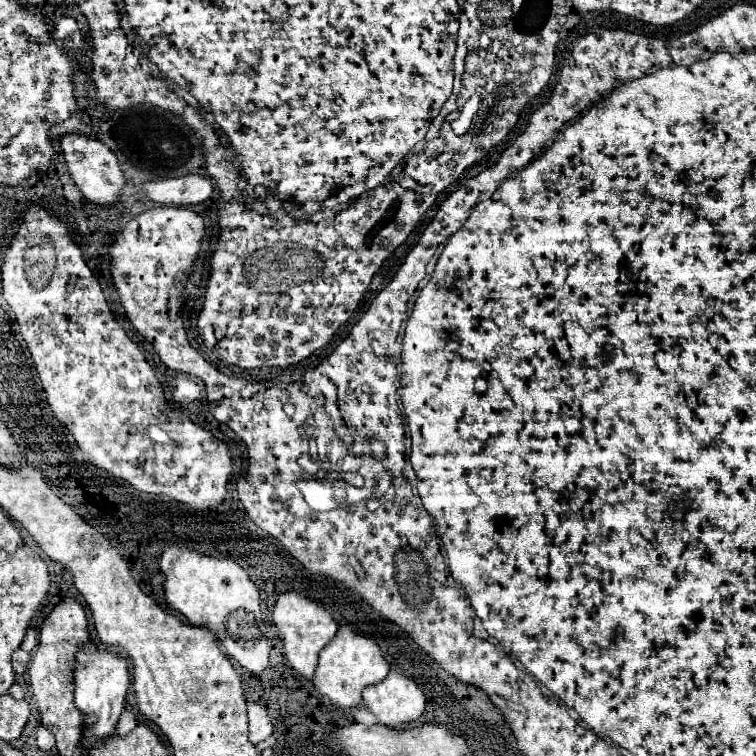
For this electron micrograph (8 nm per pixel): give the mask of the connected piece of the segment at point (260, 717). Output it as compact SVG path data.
M247 702L247 712L249 712L249 740L253 744L257 744L273 734L273 724L269 720L265 706L261 706L257 702Z

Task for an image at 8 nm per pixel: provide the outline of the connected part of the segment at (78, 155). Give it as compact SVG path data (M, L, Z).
M63 134L61 136L61 150L65 156L67 170L77 184L77 188L95 204L109 206L117 202L121 188L125 186L125 176L117 164L117 156L99 140L93 140L83 134Z

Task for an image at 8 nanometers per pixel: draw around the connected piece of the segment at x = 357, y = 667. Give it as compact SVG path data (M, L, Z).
M341 626L335 638L319 654L319 664L313 676L313 684L335 706L355 708L361 704L363 688L381 682L387 674L389 674L389 662L383 658L379 644L373 638L361 636L347 626Z

